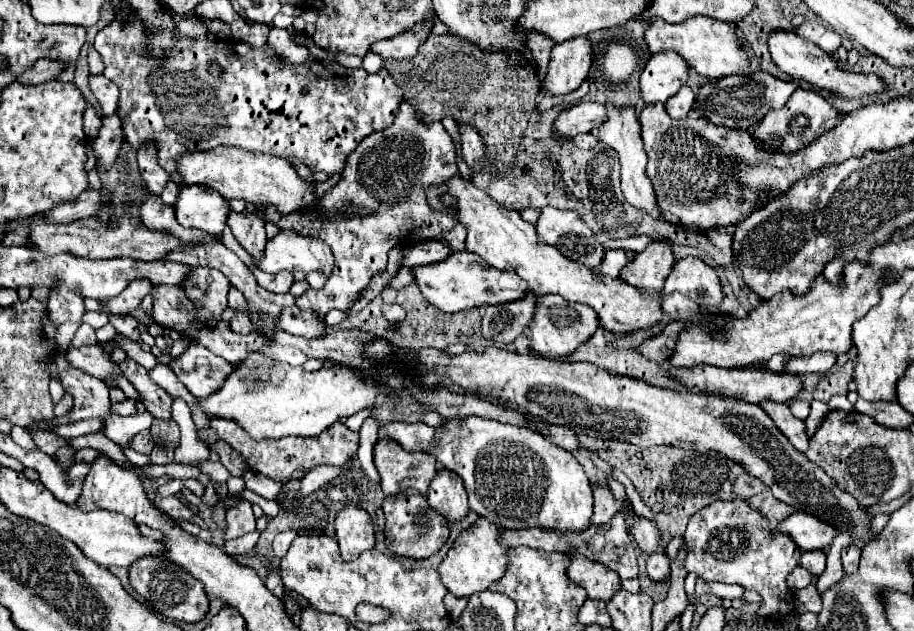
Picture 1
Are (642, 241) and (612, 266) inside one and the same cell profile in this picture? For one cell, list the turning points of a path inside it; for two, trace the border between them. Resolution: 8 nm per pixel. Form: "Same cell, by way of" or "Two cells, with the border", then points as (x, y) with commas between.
Two cells, with the border (607, 250), (614, 250), (615, 248), (624, 248), (627, 250), (634, 251), (635, 254)

